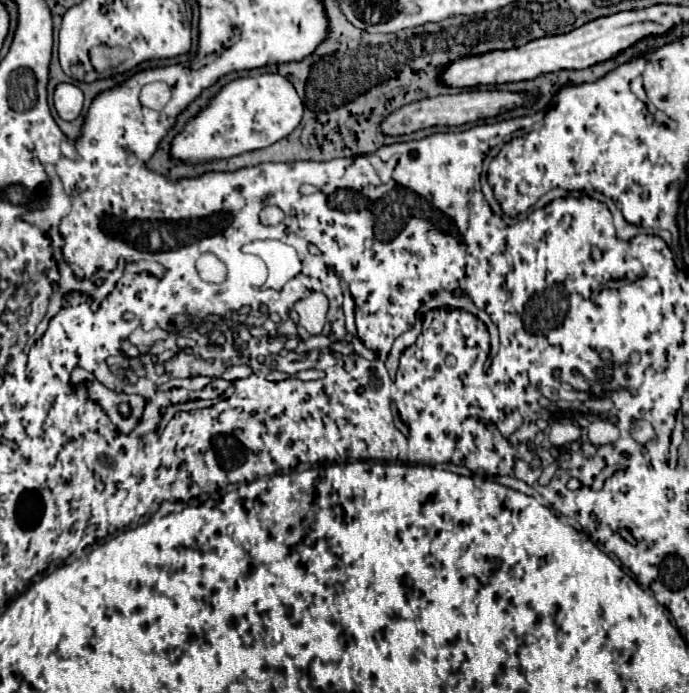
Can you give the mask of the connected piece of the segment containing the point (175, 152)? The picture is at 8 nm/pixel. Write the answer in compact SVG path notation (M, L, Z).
M281 74L243 76L225 84L205 108L193 116L183 132L173 138L170 155L185 163L199 164L214 159L228 159L243 152L267 148L289 136L303 118L303 100L293 84Z

